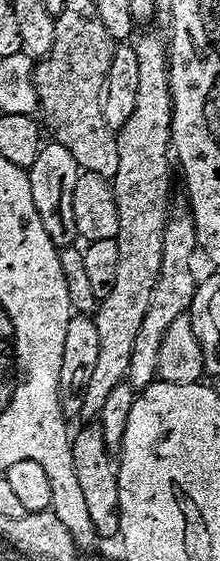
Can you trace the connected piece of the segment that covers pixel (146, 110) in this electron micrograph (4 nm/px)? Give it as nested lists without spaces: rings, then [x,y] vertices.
[[[153,33],[142,34],[138,42],[133,43],[139,71],[136,108],[132,108],[132,116],[128,116],[121,130],[117,131],[120,164],[116,164],[112,185],[116,196],[116,212],[120,212],[117,236],[120,260],[116,263],[116,285],[106,298],[101,299],[92,315],[100,336],[100,352],[96,356],[96,368],[88,380],[88,392],[84,392],[83,419],[97,419],[112,388],[126,381],[132,348],[140,333],[144,314],[148,312],[148,304],[152,301],[152,292],[160,276],[160,260],[164,256],[164,228],[172,209],[170,129],[174,101],[170,95],[168,42],[161,33]]]

